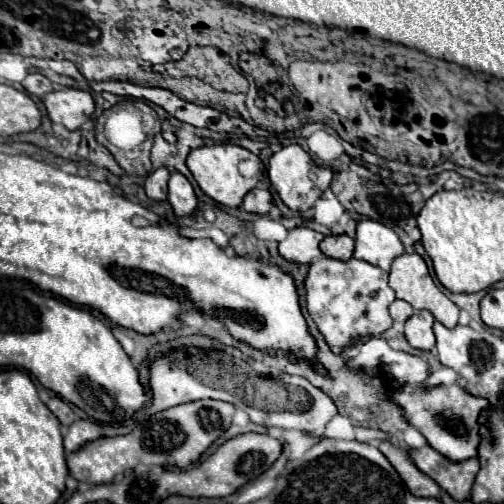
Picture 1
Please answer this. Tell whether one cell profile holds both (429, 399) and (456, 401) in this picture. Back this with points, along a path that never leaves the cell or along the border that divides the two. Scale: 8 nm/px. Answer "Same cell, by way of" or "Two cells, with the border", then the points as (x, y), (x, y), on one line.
Same cell, by way of (443, 397)

